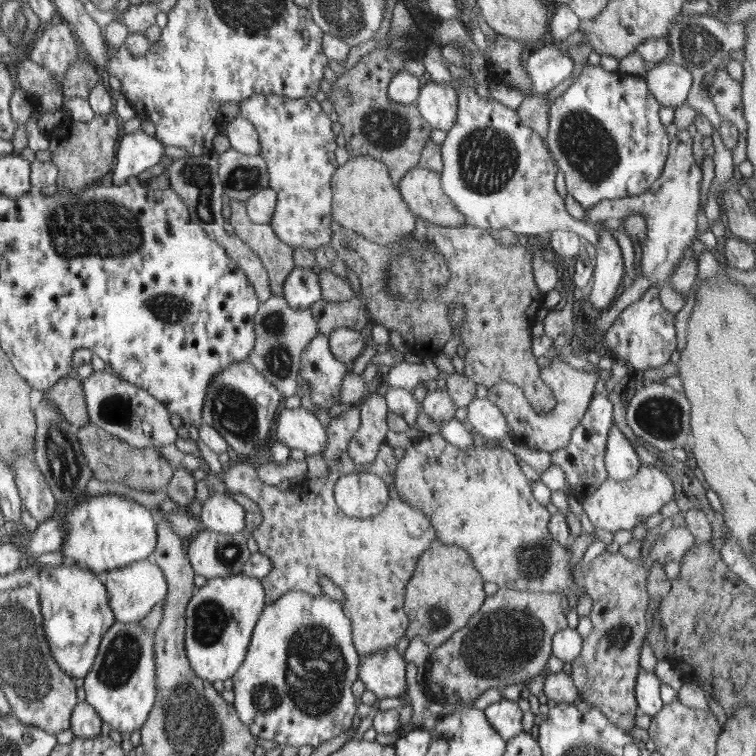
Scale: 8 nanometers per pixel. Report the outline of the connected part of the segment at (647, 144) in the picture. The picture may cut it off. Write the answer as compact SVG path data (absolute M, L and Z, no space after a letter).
M585 63L583 70L569 88L558 96L554 103L549 106L549 123L547 132L547 141L549 142L550 150L553 151L554 158L557 159L558 166L561 167L565 174L565 183L567 192L570 193L584 208L590 210L594 208L600 201L614 200L618 198L633 197L637 198L660 176L669 153L670 138L666 133L666 126L662 124L659 117L661 104L654 98L654 95L649 91L645 77L630 75L620 71L609 72L604 70L600 65L594 66L590 63Z

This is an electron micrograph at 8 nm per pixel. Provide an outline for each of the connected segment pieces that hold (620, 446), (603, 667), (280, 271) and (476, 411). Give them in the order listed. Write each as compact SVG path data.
M615 426L610 429L605 450L607 476L616 482L632 478L641 467L639 454L625 434Z
M684 527L670 528L660 540L654 543L644 565L638 560L628 560L619 552L615 555L604 551L593 559L581 588L592 598L591 621L592 635L583 638L580 654L571 662L571 677L579 697L592 707L602 711L614 726L630 733L635 726L638 706L635 700L635 682L640 667L640 651L646 633L646 610L649 594L646 582L650 567L654 563L664 566L672 560L681 561L683 554L697 542L695 536Z
M230 199L229 204L232 209L230 225L236 230L236 235L262 259L272 294L283 295L286 278L293 274L294 268L298 268L294 264L294 247L282 243L270 224L253 222L244 202Z
M474 397L467 406L467 419L473 428L487 438L509 443L510 427L500 407L487 398Z

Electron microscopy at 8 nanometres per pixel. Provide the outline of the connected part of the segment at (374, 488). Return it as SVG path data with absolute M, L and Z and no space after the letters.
M350 473L336 484L337 506L350 518L370 519L386 508L387 484L374 473Z

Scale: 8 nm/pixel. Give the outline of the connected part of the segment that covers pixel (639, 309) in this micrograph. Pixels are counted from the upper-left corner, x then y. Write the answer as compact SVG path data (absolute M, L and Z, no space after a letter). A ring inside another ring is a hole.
M652 286L646 290L640 300L626 306L620 312L617 319L604 333L603 347L606 353L642 372L645 369L658 369L668 363L677 348L676 329L674 329L675 315L662 306L660 289Z

